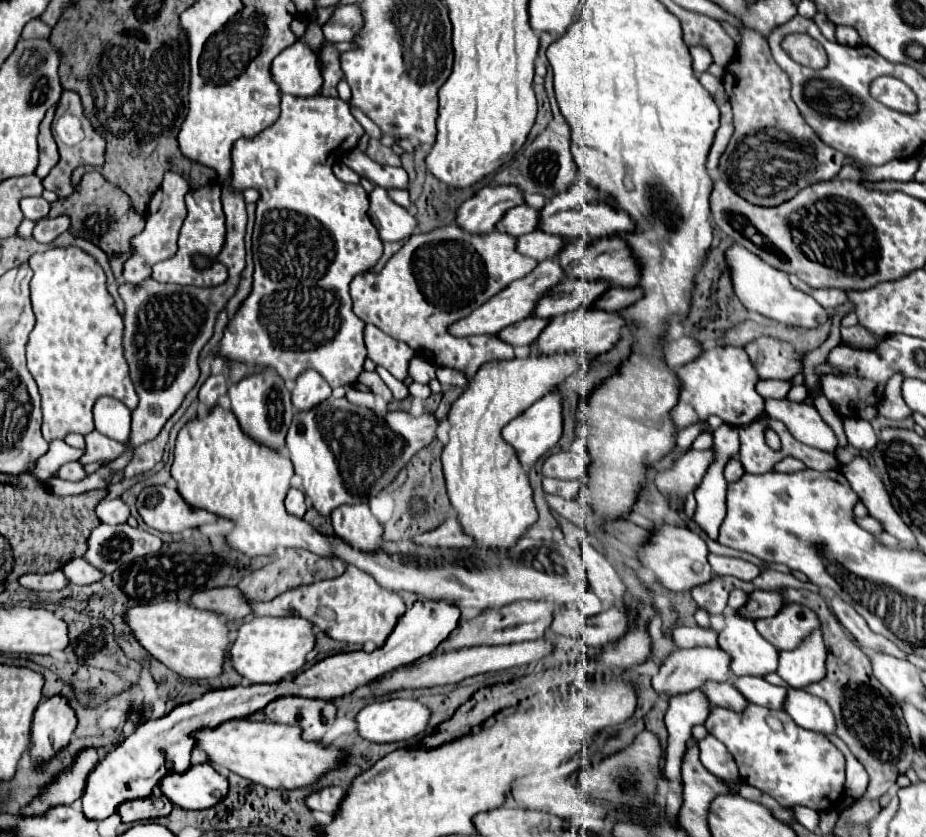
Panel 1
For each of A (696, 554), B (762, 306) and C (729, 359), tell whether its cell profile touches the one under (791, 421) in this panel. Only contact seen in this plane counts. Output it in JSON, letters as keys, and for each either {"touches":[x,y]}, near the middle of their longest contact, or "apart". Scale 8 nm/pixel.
{"A":"apart","B":"apart","C":{"touches":[763,406]}}

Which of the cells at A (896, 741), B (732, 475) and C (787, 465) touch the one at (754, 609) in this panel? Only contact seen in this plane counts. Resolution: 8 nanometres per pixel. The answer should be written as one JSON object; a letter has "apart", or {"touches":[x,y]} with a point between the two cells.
{"A":{"touches":[783,595]},"B":"apart","C":"apart"}

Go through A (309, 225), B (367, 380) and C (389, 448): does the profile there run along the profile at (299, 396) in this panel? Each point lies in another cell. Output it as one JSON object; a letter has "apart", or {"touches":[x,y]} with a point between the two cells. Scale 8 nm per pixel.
{"A":{"touches":[319,373]},"B":"apart","C":{"touches":[313,407]}}

